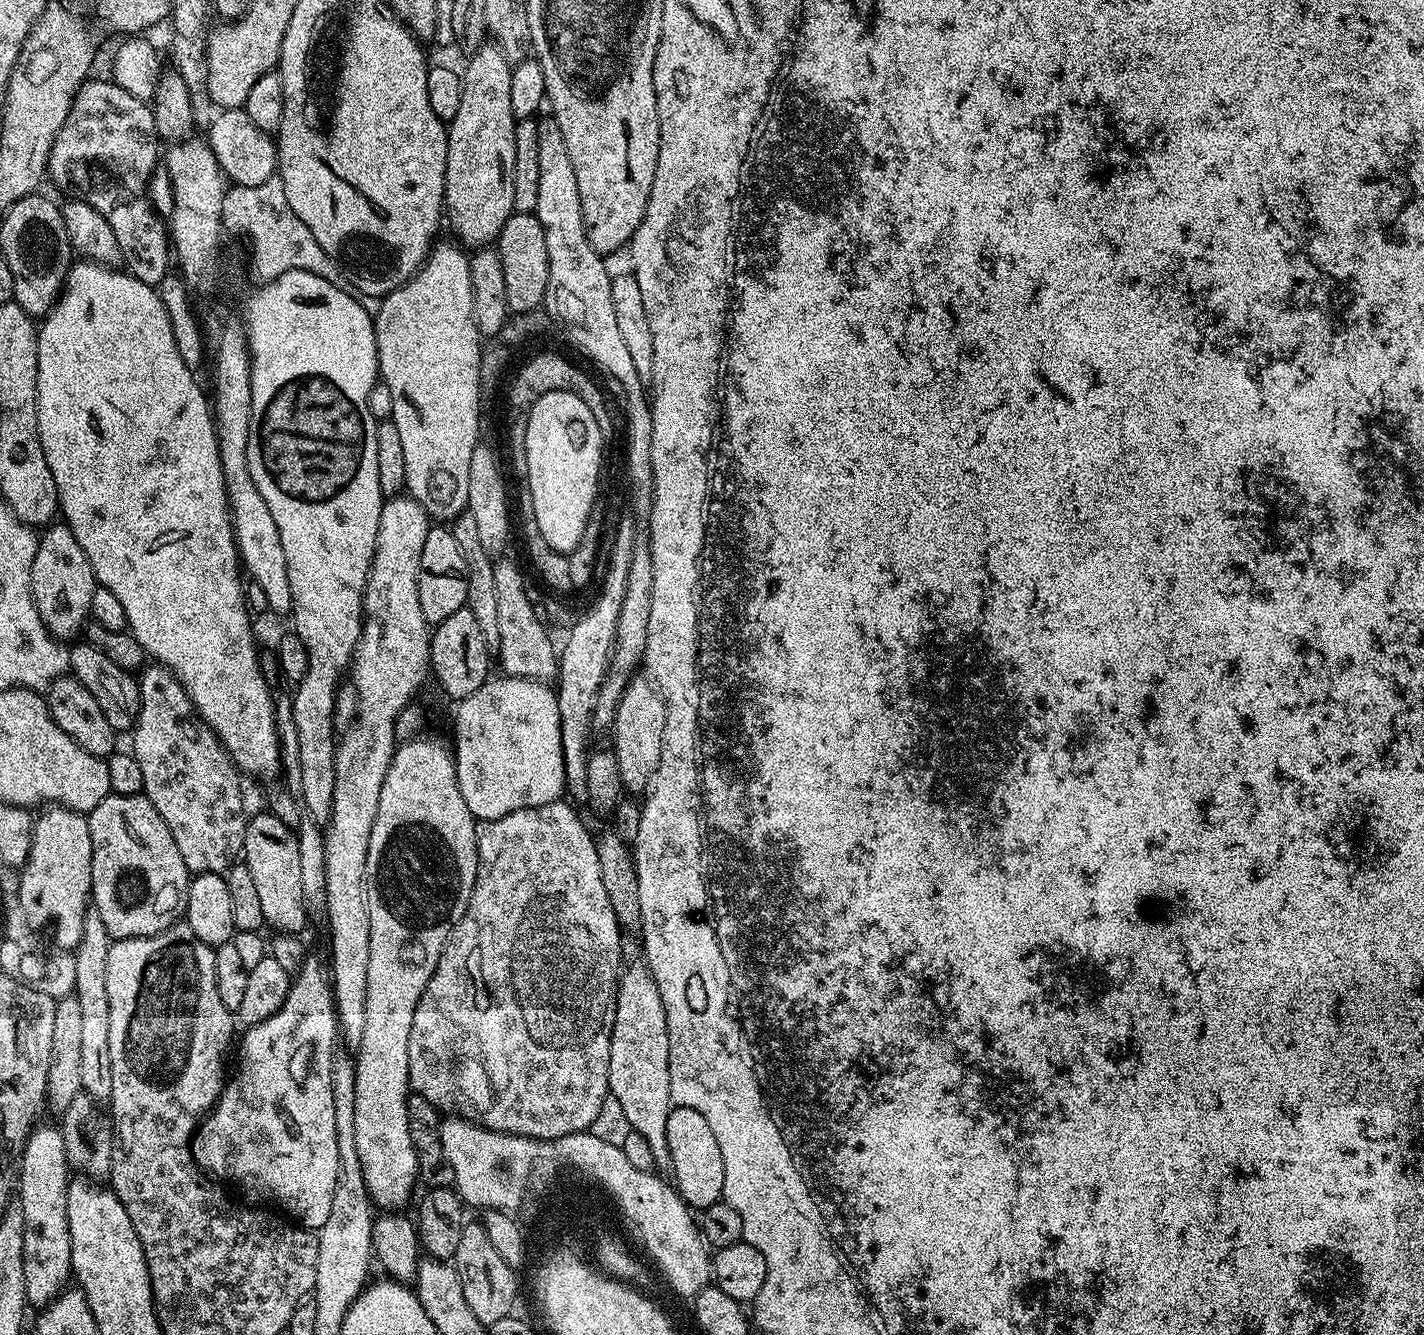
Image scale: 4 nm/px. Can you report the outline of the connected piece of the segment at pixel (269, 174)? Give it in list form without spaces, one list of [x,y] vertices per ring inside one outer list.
[[[226,108],[217,113],[207,125],[206,143],[212,149],[225,177],[231,183],[233,180],[234,183],[241,184],[239,187],[244,190],[255,190],[262,186],[262,182],[273,179],[278,168],[276,140],[269,133],[258,130],[258,126],[250,122],[243,108]]]

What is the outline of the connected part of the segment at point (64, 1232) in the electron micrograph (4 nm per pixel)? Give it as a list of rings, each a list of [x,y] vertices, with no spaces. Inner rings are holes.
[[[33,1127],[20,1160],[18,1202],[22,1206],[22,1274],[24,1298],[29,1305],[55,1300],[72,1276],[72,1247],[68,1221],[70,1165],[59,1127]],[[69,1172],[69,1173],[68,1173]]]

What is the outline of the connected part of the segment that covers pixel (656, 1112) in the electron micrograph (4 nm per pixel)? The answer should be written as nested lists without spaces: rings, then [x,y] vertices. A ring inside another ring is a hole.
[[[639,963],[629,968],[627,965],[620,973],[616,990],[616,1017],[610,1038],[608,1089],[610,1094],[624,1092],[624,1096],[636,1096],[636,1100],[622,1100],[620,1105],[631,1131],[646,1139],[657,1167],[663,1168],[669,1165],[666,1121],[672,1109],[670,1086],[662,1082],[662,1073],[669,1066],[666,1010],[647,963]],[[620,1076],[624,1076],[624,1088],[620,1088]]]

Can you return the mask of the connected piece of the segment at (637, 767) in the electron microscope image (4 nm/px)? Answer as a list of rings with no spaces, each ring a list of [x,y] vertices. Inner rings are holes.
[[[633,678],[624,687],[624,693],[616,707],[616,715],[610,725],[610,748],[618,758],[618,774],[622,774],[622,782],[629,793],[643,793],[654,778],[662,758],[665,730],[666,709],[663,696],[651,679]]]

